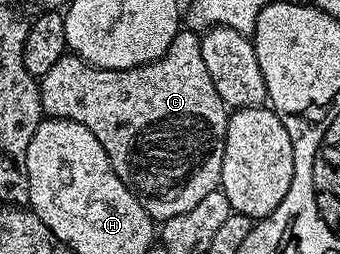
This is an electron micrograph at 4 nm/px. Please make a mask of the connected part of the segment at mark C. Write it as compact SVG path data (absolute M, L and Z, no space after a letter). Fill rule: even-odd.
M179 29L178 34L172 40L168 52L163 58L157 58L155 62L149 62L136 68L124 68L123 70L105 70L96 68L88 64L84 59L77 58L75 54L67 53L60 60L56 60L56 65L43 76L40 80L38 91L42 101L42 113L46 118L67 118L76 124L84 124L96 140L100 140L100 148L108 156L116 176L128 189L138 195L142 207L150 213L150 217L159 223L166 222L172 216L180 216L180 212L189 212L189 210L203 198L208 196L208 192L219 189L222 181L222 165L224 164L224 140L226 139L226 129L230 114L224 100L220 100L220 92L216 92L216 84L212 84L212 75L208 73L208 68L204 65L204 52L202 51L202 39L193 29Z

